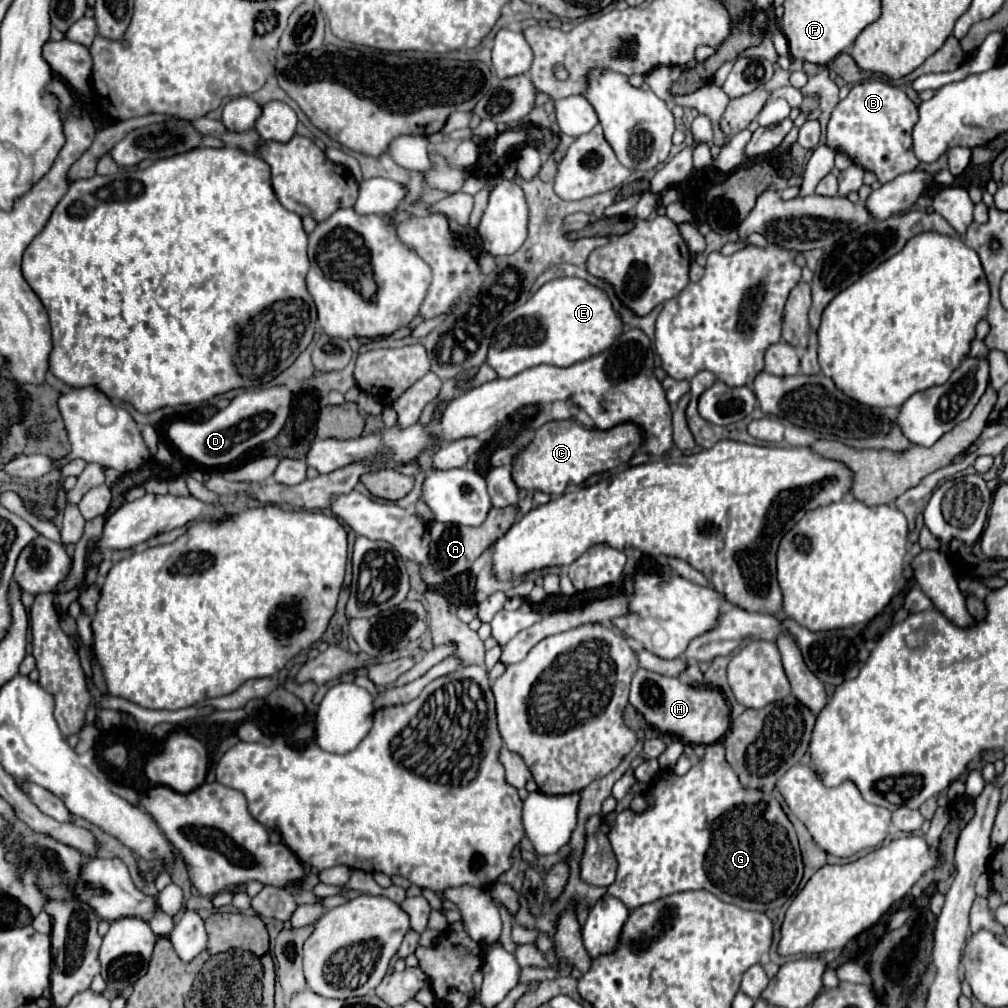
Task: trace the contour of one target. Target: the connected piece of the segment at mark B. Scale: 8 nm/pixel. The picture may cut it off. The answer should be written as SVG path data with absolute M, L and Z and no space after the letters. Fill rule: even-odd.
M864 81L854 85L848 97L834 107L826 127L826 145L842 151L862 169L872 171L880 183L888 183L900 173L916 169L920 163L910 153L910 129L914 121L918 121L916 105L902 89L882 81Z

